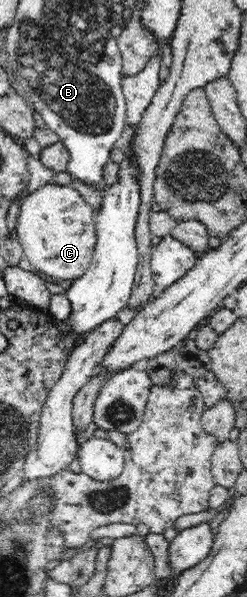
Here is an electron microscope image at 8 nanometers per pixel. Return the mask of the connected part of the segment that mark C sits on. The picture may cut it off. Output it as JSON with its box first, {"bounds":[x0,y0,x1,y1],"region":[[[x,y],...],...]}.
{"bounds":[16,182,97,281],"region":[[[49,182],[30,192],[19,205],[16,222],[17,241],[23,249],[23,257],[28,259],[40,273],[46,273],[56,279],[72,281],[79,278],[88,269],[97,243],[97,211],[86,202],[86,198],[74,186]]]}

